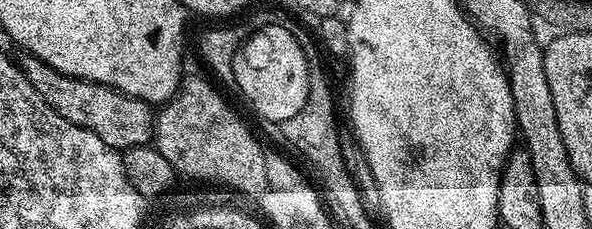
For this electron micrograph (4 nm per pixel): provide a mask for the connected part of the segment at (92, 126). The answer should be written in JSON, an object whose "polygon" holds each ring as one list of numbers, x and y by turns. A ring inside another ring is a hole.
{"polygon":[[25,55,22,58,22,61,19,61,19,68,27,83,31,83,31,87,39,91,43,103,47,103,47,107,51,107,59,115,63,115,67,123,75,123,75,127,83,127,94,135,99,135,99,139,103,139,107,147,118,151,147,145,154,140,155,113,150,102,120,93,110,85,68,77,35,56]]}

